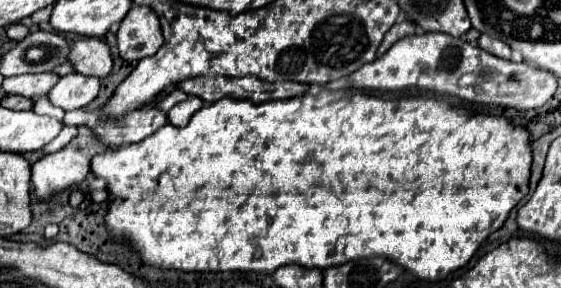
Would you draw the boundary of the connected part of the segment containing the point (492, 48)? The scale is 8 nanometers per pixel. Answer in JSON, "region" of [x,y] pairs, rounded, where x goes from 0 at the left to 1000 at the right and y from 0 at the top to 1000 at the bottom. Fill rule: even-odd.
{"region":[[[859,115],[856,135],[852,135],[852,156],[856,156],[863,177],[870,177],[870,184],[877,184],[877,191],[884,191],[884,198],[909,205],[909,184],[913,184],[909,163],[906,163],[898,142],[884,135],[884,128],[873,128],[873,122]]]}

